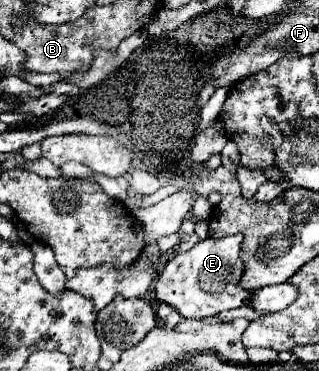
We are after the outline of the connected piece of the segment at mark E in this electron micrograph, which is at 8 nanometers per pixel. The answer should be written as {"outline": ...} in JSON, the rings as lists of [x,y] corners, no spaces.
{"outline":[[[242,235],[222,237],[222,239],[204,239],[196,243],[190,251],[174,255],[162,273],[156,279],[156,299],[174,307],[182,317],[188,319],[204,319],[220,315],[222,311],[248,305],[250,291],[238,287],[242,277],[242,261],[240,261],[240,245]]]}

